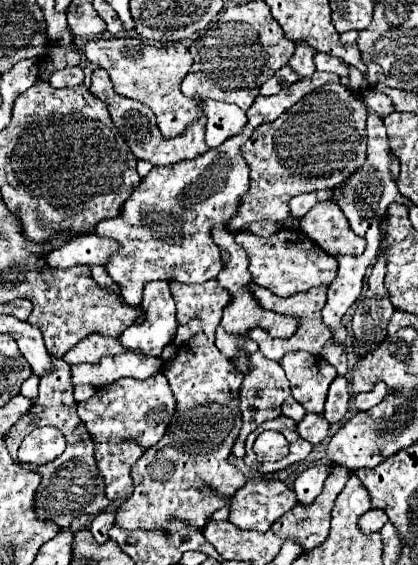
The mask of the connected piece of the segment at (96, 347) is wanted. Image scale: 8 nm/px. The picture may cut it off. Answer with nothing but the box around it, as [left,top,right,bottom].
[63,335,143,365]

